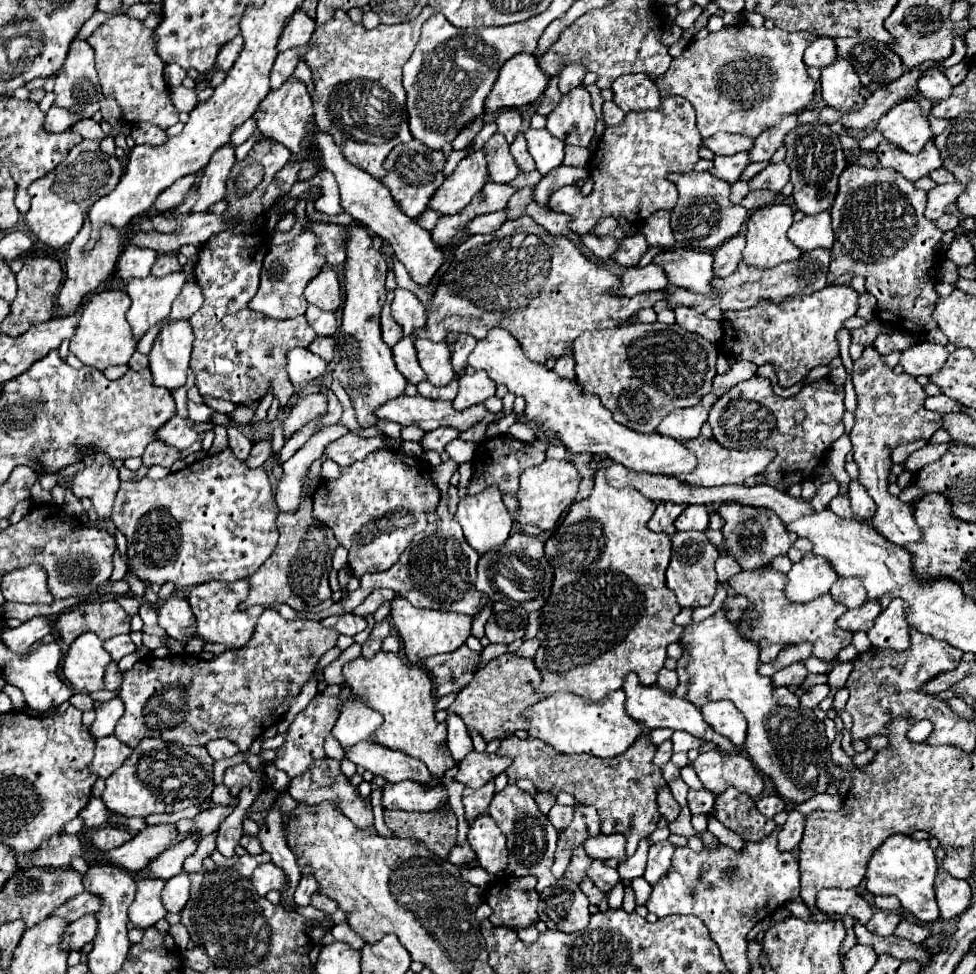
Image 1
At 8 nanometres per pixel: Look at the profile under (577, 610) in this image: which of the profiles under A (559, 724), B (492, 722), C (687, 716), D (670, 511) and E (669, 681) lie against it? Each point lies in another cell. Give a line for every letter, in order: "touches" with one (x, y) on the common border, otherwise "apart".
A: touches (583, 697)
B: touches (537, 668)
C: touches (638, 679)
D: touches (654, 530)
E: touches (657, 675)

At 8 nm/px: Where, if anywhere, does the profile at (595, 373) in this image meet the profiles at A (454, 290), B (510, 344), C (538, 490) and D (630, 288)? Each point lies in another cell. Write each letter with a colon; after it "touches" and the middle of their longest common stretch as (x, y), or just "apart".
A: touches (590, 330)
B: touches (610, 411)
C: apart
D: apart

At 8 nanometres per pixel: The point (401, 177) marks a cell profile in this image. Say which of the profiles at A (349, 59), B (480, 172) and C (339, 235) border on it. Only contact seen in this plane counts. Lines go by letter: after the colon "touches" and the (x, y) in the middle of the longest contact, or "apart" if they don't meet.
A: touches (387, 157)
B: touches (435, 193)
C: apart

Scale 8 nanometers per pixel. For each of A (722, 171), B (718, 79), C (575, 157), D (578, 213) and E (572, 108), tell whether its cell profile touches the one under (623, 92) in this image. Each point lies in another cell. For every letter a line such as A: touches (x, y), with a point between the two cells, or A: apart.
A: apart
B: touches (659, 88)
C: apart
D: touches (647, 109)
E: apart

